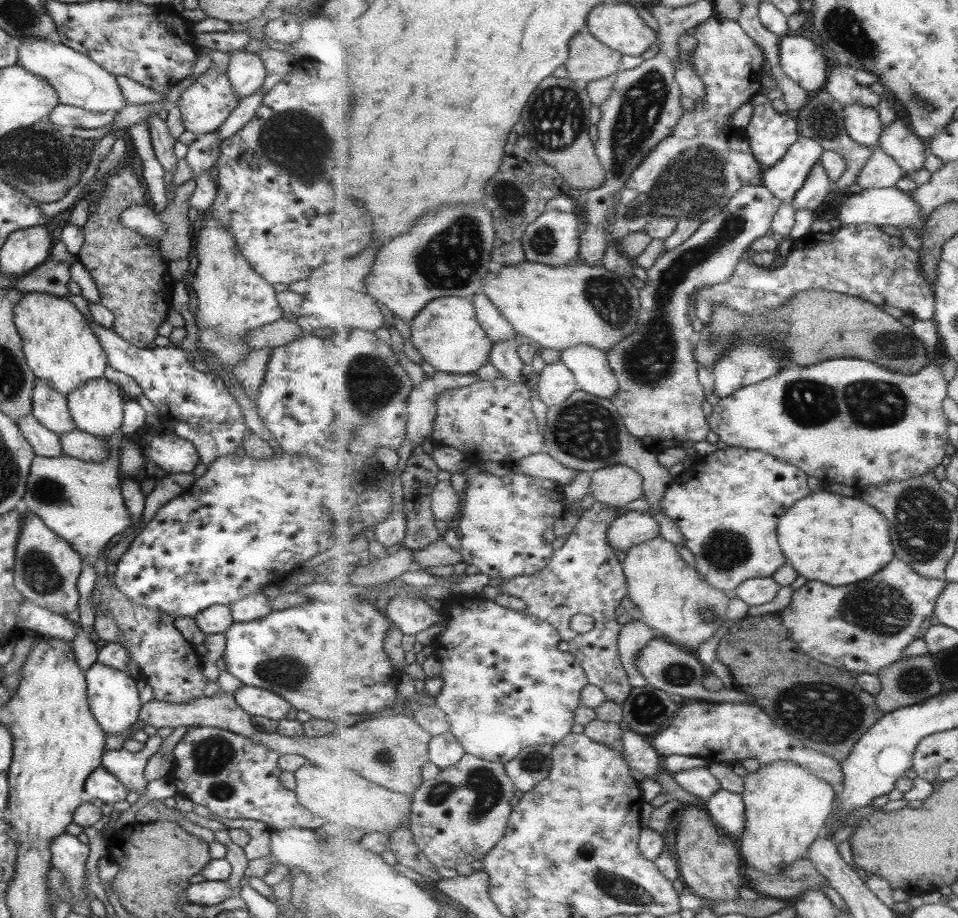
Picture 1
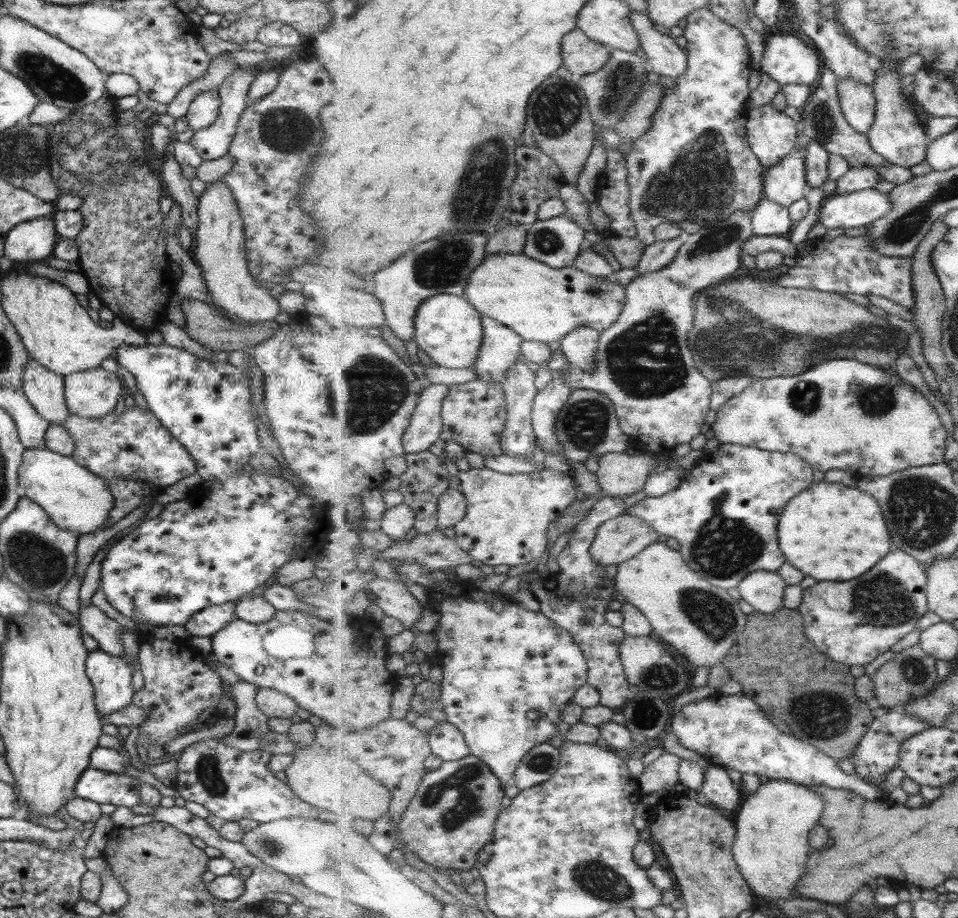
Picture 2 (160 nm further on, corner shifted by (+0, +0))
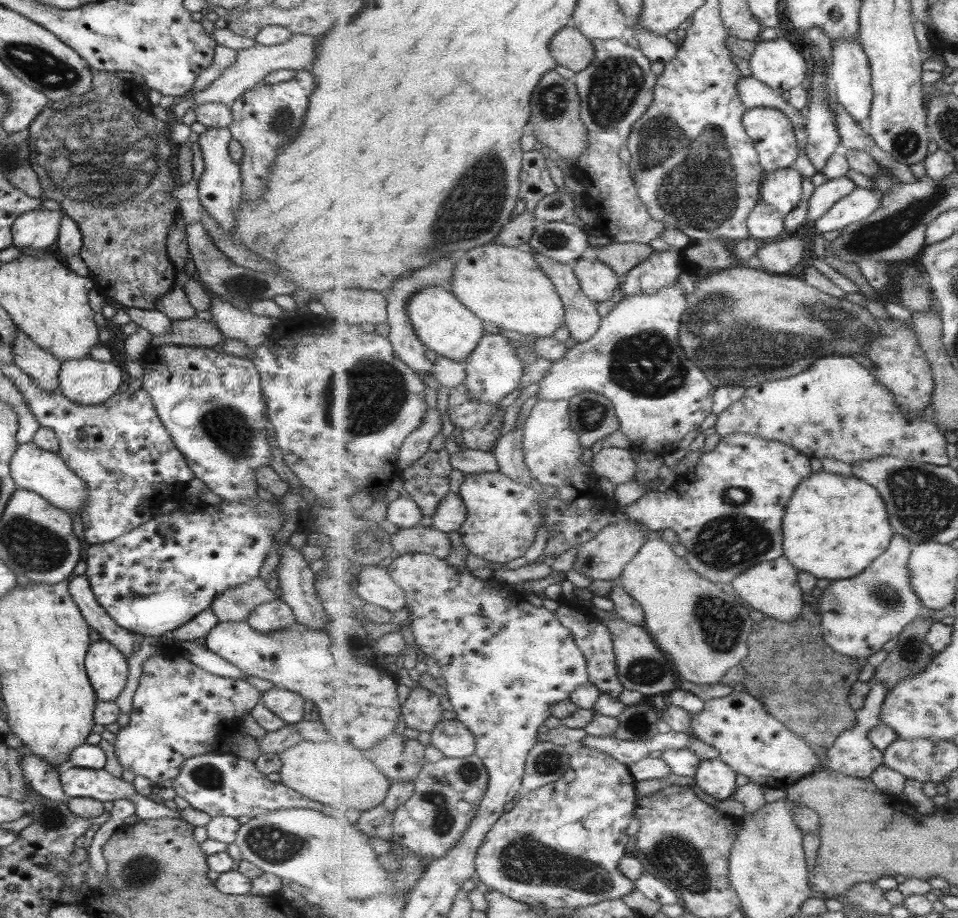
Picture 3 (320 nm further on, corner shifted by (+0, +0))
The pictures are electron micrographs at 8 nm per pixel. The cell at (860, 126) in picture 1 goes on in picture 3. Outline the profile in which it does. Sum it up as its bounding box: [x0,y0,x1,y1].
[830,40,874,128]

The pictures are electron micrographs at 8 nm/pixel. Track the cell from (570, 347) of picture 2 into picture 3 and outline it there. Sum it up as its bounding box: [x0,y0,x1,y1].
[525,246,602,343]

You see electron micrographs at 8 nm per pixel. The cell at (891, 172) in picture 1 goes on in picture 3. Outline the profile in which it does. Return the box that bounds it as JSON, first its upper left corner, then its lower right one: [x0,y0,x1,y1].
[808,177,856,223]

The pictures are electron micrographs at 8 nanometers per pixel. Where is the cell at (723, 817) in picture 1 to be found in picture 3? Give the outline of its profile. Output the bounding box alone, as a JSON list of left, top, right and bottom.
[694,756,738,799]

